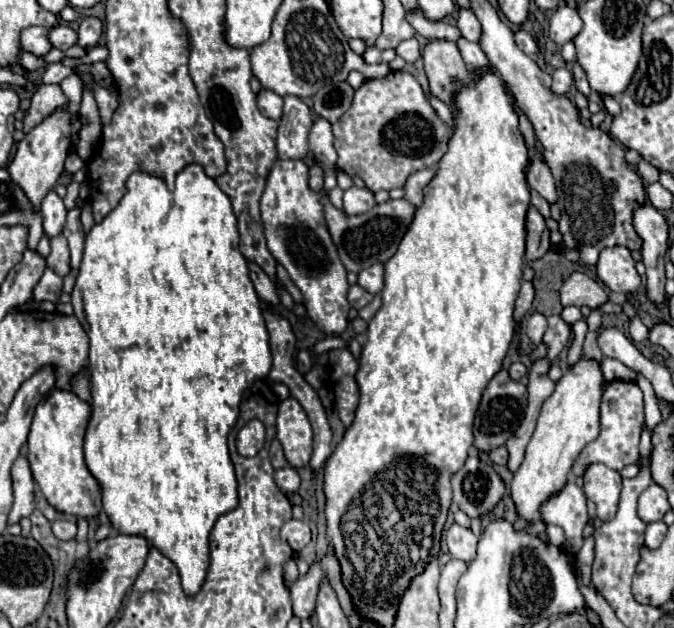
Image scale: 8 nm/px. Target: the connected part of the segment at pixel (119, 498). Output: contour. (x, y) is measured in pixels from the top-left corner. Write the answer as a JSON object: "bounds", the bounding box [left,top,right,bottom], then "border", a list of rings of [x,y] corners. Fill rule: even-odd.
{"bounds":[71,164,271,596],"border":[[[189,164],[183,172],[177,174],[177,180],[175,180],[175,188],[167,188],[165,180],[157,178],[157,176],[151,176],[151,174],[145,174],[145,172],[135,172],[129,176],[127,180],[127,194],[123,196],[123,200],[119,202],[119,206],[109,214],[105,216],[105,220],[101,224],[95,224],[91,228],[91,232],[87,234],[85,238],[85,254],[83,254],[83,262],[81,262],[81,268],[79,268],[79,276],[77,276],[77,282],[75,282],[75,288],[73,288],[73,294],[71,294],[71,304],[75,308],[75,314],[79,316],[79,310],[85,312],[85,332],[89,336],[89,372],[91,372],[91,396],[93,396],[93,416],[91,416],[91,422],[87,426],[87,434],[85,434],[85,462],[87,462],[87,468],[89,472],[95,476],[95,480],[99,482],[99,488],[101,488],[101,496],[103,496],[103,512],[107,514],[109,522],[111,522],[111,528],[115,528],[119,534],[133,534],[133,536],[143,536],[153,548],[157,548],[163,556],[167,556],[179,570],[179,576],[181,576],[181,588],[187,596],[195,596],[203,582],[205,582],[205,576],[207,576],[207,568],[209,568],[209,532],[213,530],[217,518],[225,512],[231,512],[233,508],[237,508],[237,480],[235,480],[235,470],[233,470],[233,462],[229,458],[229,450],[227,450],[227,436],[229,436],[229,430],[235,426],[237,422],[237,416],[239,416],[239,402],[241,402],[241,394],[243,390],[259,380],[259,378],[265,378],[271,370],[271,348],[269,348],[269,334],[267,334],[267,328],[265,328],[265,320],[263,320],[263,310],[261,310],[261,300],[251,284],[251,278],[249,278],[249,268],[247,268],[247,260],[243,258],[243,254],[239,252],[239,232],[237,232],[237,218],[233,214],[233,208],[231,208],[231,200],[221,192],[221,188],[215,184],[213,178],[209,178],[203,168],[199,164]]]}

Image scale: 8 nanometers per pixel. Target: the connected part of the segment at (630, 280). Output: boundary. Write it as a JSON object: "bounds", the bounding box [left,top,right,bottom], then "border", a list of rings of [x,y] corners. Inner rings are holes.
{"bounds":[597,246,641,294],"border":[[[623,246],[605,248],[597,262],[597,276],[613,292],[631,294],[641,286],[641,276],[635,270],[631,252]]]}

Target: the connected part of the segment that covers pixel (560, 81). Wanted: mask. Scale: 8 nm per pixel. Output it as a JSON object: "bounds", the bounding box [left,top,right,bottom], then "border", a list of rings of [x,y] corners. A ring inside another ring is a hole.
{"bounds":[551,68,573,94],"border":[[[567,68],[555,70],[551,78],[553,78],[551,90],[553,90],[555,94],[567,94],[569,88],[573,85],[573,74],[571,73],[571,70],[567,70]]]}

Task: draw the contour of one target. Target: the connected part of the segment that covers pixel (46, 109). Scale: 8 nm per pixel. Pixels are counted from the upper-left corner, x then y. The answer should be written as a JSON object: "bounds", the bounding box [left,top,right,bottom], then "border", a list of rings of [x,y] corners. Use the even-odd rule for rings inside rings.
{"bounds":[23,84,69,132],"border":[[[39,84],[35,94],[31,96],[31,108],[23,120],[23,130],[29,132],[37,124],[41,124],[47,116],[51,116],[55,110],[65,108],[69,104],[67,96],[63,94],[61,86],[57,84]]]}

